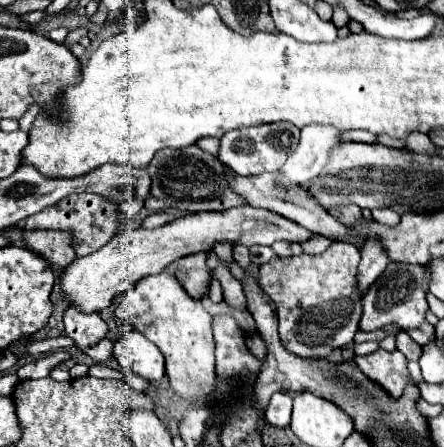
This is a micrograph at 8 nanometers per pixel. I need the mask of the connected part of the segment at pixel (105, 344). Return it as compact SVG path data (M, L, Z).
M106 337L106 339L102 339L100 343L96 343L94 347L84 349L84 353L90 355L96 363L108 363L108 359L112 357L112 347L114 347L114 341Z

